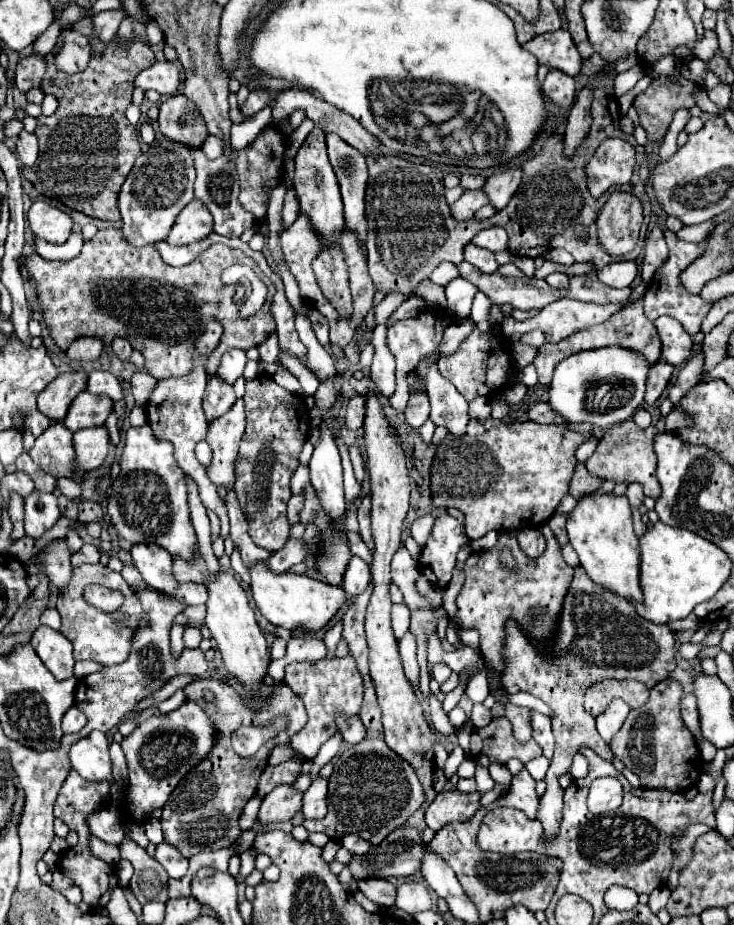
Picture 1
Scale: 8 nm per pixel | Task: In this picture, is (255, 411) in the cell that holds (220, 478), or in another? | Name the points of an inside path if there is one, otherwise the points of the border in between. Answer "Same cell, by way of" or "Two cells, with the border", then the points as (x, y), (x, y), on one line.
Two cells, with the border (234, 488), (235, 462), (238, 456), (240, 441)

